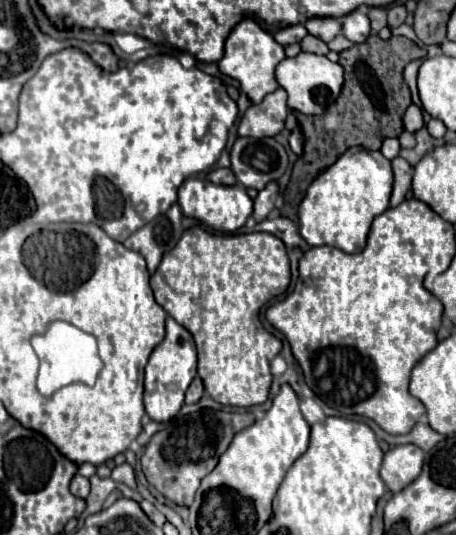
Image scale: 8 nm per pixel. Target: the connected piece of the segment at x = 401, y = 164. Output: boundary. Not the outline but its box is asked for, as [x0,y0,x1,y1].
[391,157,413,207]

